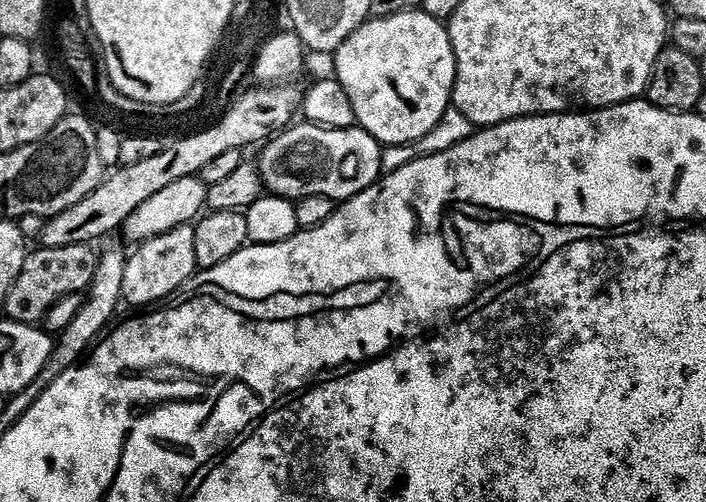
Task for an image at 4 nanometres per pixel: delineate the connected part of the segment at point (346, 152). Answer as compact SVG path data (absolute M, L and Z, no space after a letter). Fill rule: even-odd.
M296 122L277 136L277 140L263 145L262 179L273 193L286 200L299 202L315 196L337 202L351 200L382 175L382 145L359 126L321 128L318 124Z

